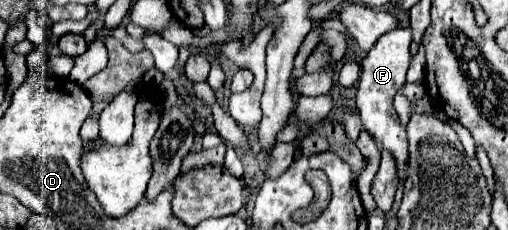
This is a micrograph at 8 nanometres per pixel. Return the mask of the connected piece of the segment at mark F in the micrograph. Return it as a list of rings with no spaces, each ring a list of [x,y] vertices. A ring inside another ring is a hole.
[[[396,28],[388,34],[384,34],[362,60],[362,74],[360,74],[358,92],[356,92],[356,108],[358,108],[358,112],[362,112],[362,126],[374,136],[374,140],[380,148],[388,148],[392,154],[396,154],[398,178],[406,176],[408,138],[406,138],[406,128],[400,126],[392,100],[406,82],[406,72],[408,72],[408,64],[410,64],[410,42],[412,42],[410,28]]]

